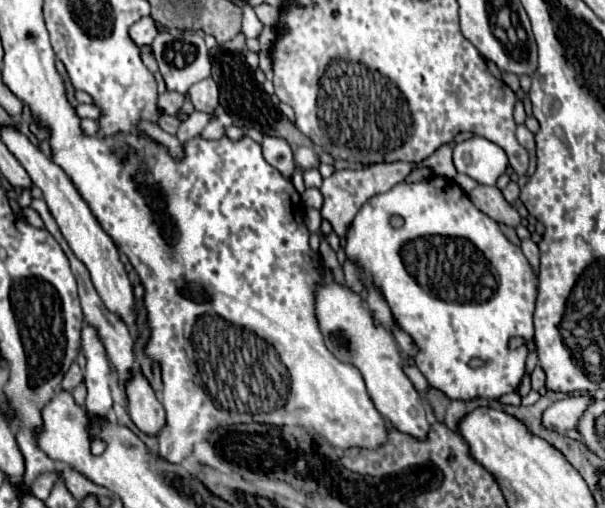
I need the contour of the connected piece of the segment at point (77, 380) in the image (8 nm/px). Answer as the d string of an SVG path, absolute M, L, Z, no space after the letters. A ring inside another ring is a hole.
M75 362L75 364L69 368L69 372L65 374L61 386L63 386L63 390L69 390L69 392L71 392L71 390L77 388L81 382L83 382L83 370L81 370L81 368L77 366L77 362Z

